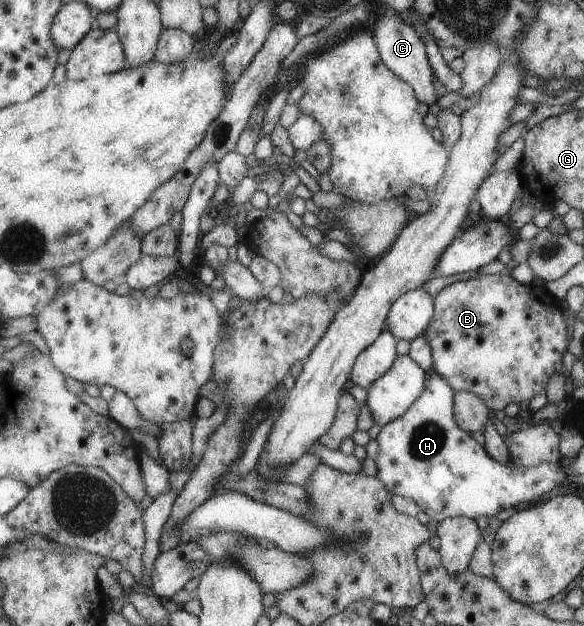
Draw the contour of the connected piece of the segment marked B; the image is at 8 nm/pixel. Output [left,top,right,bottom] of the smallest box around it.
[423,272,567,415]

